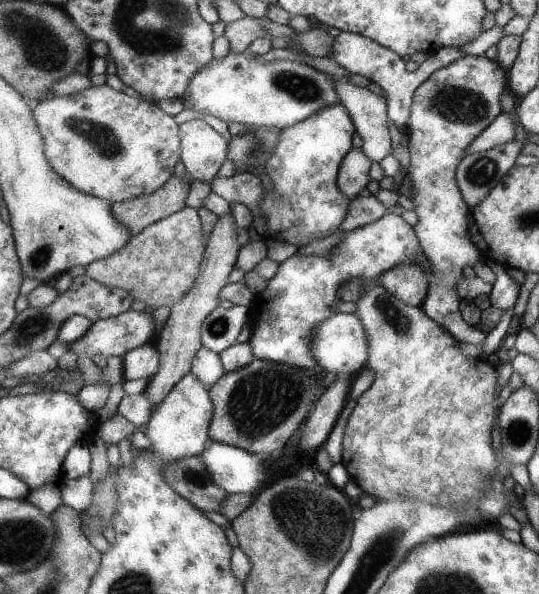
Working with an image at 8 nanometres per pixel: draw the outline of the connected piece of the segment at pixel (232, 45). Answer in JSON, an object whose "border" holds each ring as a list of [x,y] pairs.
{"border":[[[248,16],[228,23],[224,36],[228,39],[229,50],[237,53],[246,51],[257,38],[270,37],[259,20]]]}

